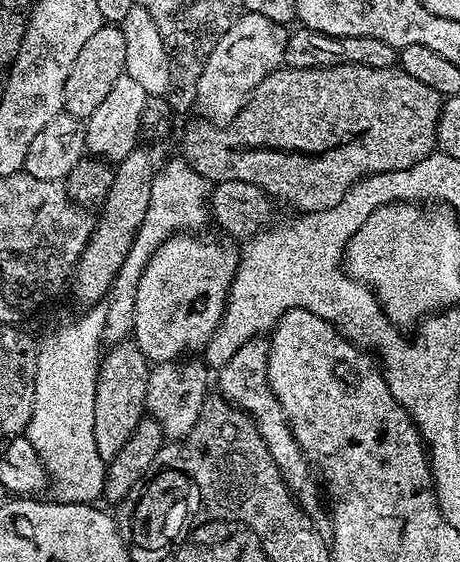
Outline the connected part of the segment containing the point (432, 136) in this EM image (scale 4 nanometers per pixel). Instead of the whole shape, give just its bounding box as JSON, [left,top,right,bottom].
[181,66,443,210]

